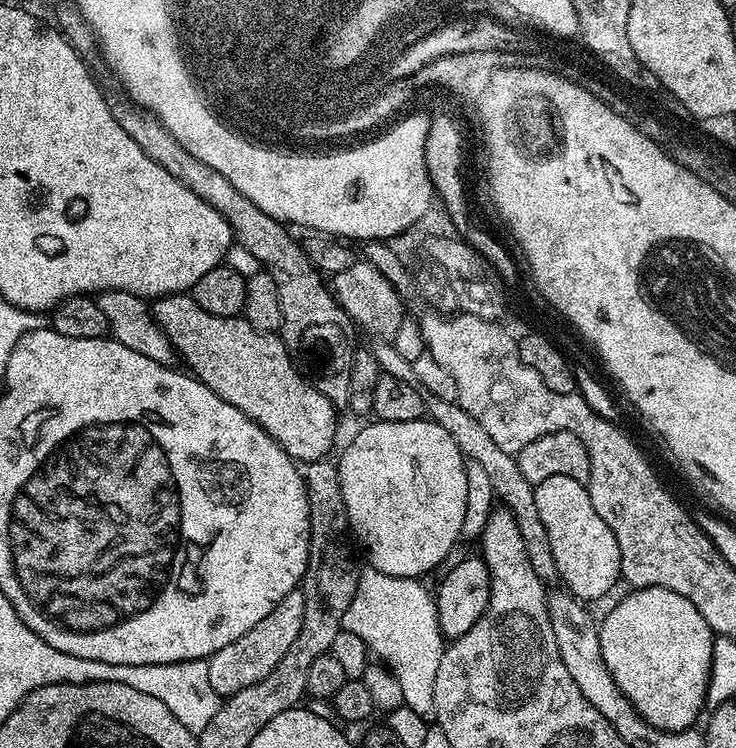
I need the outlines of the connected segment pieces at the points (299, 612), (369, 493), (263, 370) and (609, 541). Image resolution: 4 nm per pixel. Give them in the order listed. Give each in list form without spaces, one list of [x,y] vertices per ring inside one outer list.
[[[297,590],[286,594],[258,626],[250,626],[242,638],[230,642],[230,646],[222,646],[214,655],[207,657],[208,669],[210,670],[210,686],[222,698],[233,696],[238,690],[246,690],[246,686],[254,686],[254,682],[262,682],[278,662],[286,655],[286,650],[290,650],[290,645],[294,638],[302,630],[302,618],[306,614],[306,601],[303,591]]]
[[[431,418],[423,420],[411,420],[410,422],[386,422],[376,420],[371,422],[348,445],[344,448],[344,453],[338,459],[340,469],[340,485],[342,486],[342,498],[346,502],[346,514],[348,515],[348,527],[355,543],[364,547],[364,552],[368,555],[367,563],[377,568],[382,574],[424,578],[431,568],[436,568],[452,552],[452,547],[456,544],[456,539],[461,539],[464,531],[464,519],[466,518],[466,466],[465,457],[460,452],[458,443],[442,426],[438,426]]]
[[[188,294],[159,297],[151,305],[150,311],[157,326],[170,338],[179,359],[181,356],[188,363],[187,371],[197,380],[201,380],[206,388],[214,390],[218,398],[230,402],[230,406],[242,410],[242,414],[259,424],[265,434],[275,440],[288,456],[297,462],[311,462],[323,460],[329,455],[328,451],[336,440],[337,405],[332,404],[326,394],[319,392],[296,369],[288,356],[287,346],[277,333],[263,332],[250,326],[250,322],[245,320],[243,315],[210,314],[202,310],[202,306],[198,306],[198,302],[194,302]]]
[[[555,476],[535,485],[535,494],[538,515],[550,538],[559,582],[564,583],[561,585],[578,600],[602,599],[615,586],[616,580],[618,584],[621,579],[620,551],[614,530],[598,518],[587,487],[574,478]]]

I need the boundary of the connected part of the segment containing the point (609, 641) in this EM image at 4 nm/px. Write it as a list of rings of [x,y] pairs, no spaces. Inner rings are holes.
[[[637,588],[629,591],[629,593],[629,596],[622,597],[605,614],[604,620],[602,616],[602,619],[599,621],[602,658],[614,678],[614,682],[618,684],[618,690],[622,690],[622,694],[626,694],[626,698],[634,706],[634,710],[646,723],[658,730],[666,730],[667,732],[683,732],[691,729],[695,725],[692,723],[699,718],[700,711],[706,708],[706,701],[708,699],[708,679],[710,678],[710,670],[712,669],[712,645],[714,643],[712,627],[708,625],[706,618],[702,618],[702,614],[698,614],[698,606],[694,606],[694,602],[690,602],[690,598],[682,598],[682,594],[678,594],[674,590],[666,590],[665,588]]]

